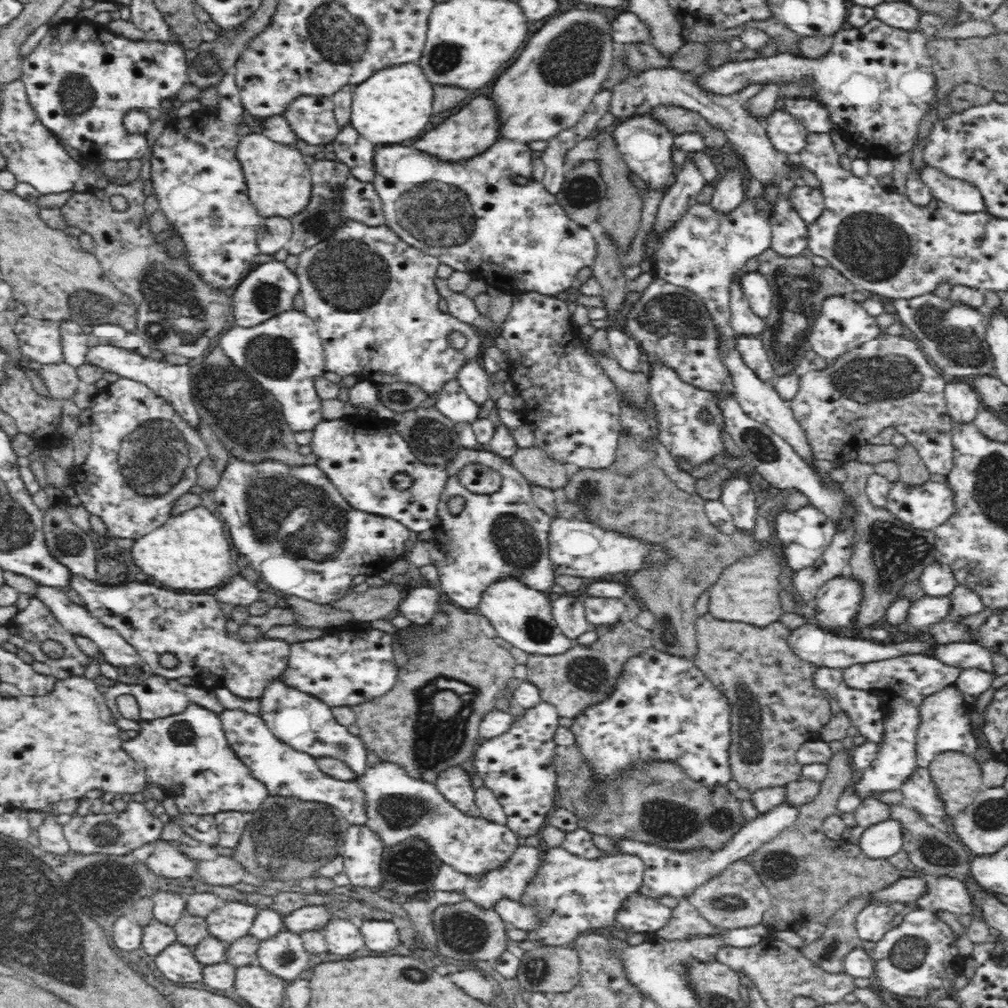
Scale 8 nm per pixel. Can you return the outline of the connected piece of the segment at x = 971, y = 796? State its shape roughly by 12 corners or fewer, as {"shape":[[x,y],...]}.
{"shape":[[966,753],[936,755],[928,769],[951,819],[985,788]]}

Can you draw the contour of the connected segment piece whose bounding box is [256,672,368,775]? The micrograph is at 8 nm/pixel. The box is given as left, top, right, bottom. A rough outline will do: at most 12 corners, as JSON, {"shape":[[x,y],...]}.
{"shape":[[270,680],[256,699],[270,732],[315,759],[366,770],[368,748],[332,707]]}

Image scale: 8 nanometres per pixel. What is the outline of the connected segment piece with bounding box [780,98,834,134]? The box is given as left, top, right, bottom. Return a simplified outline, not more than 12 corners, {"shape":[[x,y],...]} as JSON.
{"shape":[[783,99],[780,107],[811,133],[830,133],[827,113],[812,99]]}

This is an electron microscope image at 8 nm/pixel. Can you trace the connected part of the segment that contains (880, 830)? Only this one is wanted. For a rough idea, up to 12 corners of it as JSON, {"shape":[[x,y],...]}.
{"shape":[[903,822],[867,828],[859,845],[874,858],[903,848]]}

